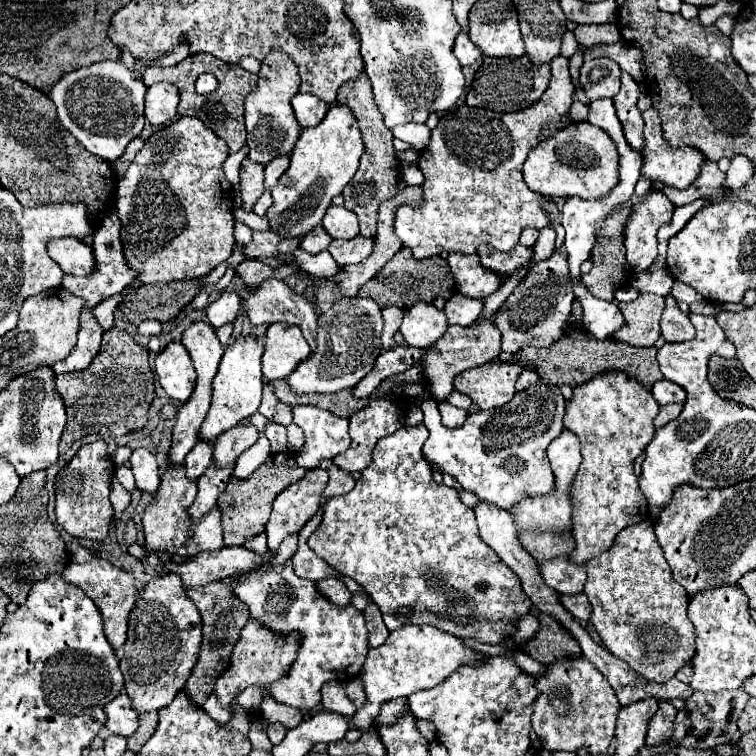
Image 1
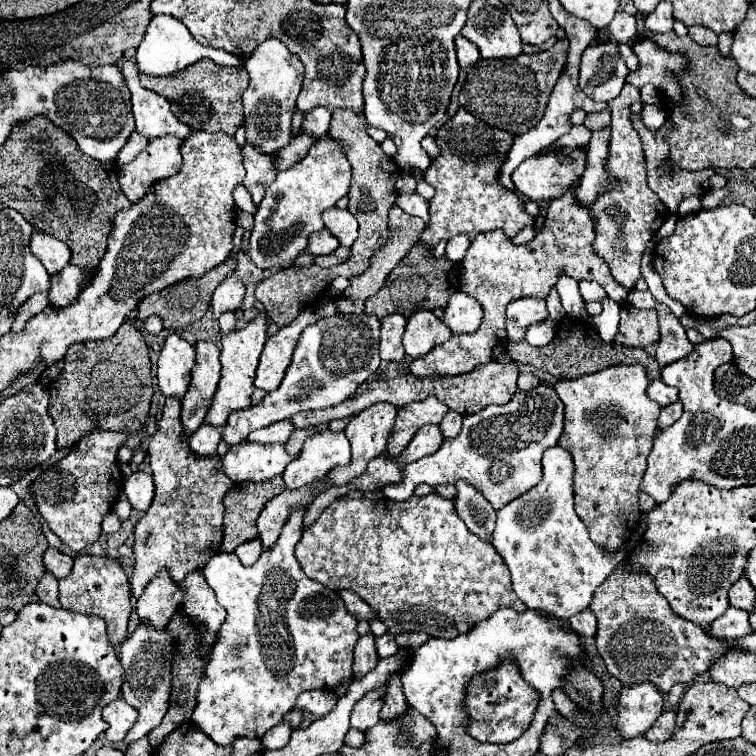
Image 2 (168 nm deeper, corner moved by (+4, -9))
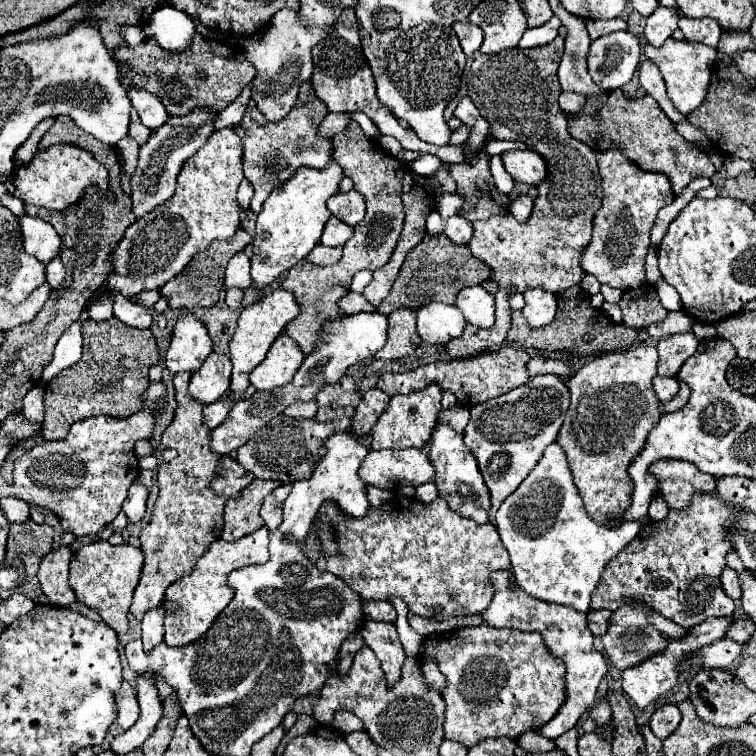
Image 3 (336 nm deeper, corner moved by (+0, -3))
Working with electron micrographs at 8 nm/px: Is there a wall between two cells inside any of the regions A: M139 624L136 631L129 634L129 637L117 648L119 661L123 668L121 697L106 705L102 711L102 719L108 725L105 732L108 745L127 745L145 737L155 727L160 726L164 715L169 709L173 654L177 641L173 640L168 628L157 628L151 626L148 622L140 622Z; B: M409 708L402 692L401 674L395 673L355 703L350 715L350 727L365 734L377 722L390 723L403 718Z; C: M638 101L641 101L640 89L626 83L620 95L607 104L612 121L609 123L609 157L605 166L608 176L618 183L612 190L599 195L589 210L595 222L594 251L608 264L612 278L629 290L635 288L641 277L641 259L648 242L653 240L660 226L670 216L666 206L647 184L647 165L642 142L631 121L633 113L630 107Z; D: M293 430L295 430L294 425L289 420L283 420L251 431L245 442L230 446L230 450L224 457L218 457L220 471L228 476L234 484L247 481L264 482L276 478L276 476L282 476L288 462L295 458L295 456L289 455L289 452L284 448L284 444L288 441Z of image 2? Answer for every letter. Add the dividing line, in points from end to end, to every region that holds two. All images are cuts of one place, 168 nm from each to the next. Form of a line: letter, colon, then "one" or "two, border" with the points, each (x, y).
A: two, border (120, 697), (134, 707), (138, 713), (127, 731), (122, 744)
B: two, border (389, 680), (384, 694), (384, 702), (378, 713), (379, 721)
C: one
D: two, border (245, 442), (264, 443), (283, 444)

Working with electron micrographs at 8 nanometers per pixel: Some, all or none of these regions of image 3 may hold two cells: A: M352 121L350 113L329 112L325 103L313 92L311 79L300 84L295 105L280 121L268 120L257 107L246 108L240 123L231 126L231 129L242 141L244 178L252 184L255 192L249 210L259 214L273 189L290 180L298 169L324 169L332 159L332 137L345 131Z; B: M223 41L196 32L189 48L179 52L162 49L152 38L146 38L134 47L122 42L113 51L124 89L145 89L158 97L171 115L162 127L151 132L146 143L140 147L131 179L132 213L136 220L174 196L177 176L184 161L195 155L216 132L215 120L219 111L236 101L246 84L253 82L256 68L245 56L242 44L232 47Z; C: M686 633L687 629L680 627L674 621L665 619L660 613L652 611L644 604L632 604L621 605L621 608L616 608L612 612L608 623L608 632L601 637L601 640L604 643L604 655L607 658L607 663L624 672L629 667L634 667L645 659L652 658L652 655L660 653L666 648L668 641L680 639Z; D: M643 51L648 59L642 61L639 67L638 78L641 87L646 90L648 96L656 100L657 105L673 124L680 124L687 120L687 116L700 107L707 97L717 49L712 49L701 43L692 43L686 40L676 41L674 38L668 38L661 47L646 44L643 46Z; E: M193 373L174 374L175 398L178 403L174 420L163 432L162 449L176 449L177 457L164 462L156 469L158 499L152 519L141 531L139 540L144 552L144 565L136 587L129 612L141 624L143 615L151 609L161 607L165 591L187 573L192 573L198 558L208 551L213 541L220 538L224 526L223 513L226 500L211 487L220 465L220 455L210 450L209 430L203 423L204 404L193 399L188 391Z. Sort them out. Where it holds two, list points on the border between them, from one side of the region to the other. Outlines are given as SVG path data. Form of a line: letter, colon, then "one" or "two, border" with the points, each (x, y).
A: two, border (328, 111), (322, 117), (318, 132), (331, 138)
B: two, border (218, 112), (210, 107), (196, 107), (186, 114), (171, 116)
C: one
D: two, border (647, 59), (651, 60), (660, 71), (665, 83), (666, 94), (671, 102), (686, 116)
E: one

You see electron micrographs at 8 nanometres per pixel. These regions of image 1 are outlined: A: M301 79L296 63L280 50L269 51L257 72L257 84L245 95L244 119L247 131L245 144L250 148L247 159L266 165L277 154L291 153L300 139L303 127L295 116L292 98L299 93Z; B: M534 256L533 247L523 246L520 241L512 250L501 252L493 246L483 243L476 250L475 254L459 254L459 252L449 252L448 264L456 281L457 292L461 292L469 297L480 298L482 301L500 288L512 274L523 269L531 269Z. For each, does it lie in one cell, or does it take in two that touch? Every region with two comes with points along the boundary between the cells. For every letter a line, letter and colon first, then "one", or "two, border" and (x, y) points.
A: one
B: two, border (476, 253), (479, 263), (495, 273), (502, 282)

